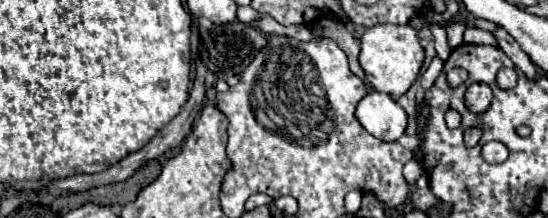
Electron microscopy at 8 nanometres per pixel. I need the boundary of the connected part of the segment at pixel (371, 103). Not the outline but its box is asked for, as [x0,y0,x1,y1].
[355,93,407,141]

